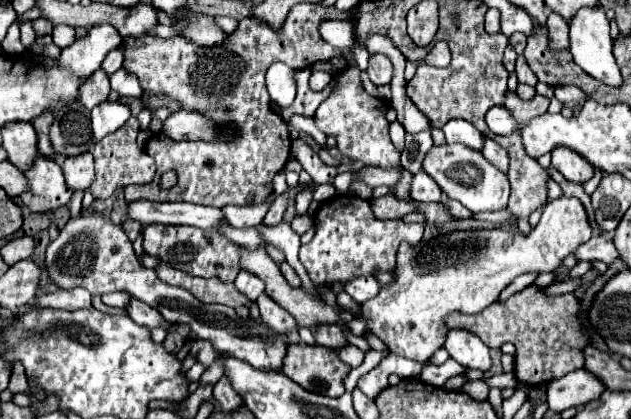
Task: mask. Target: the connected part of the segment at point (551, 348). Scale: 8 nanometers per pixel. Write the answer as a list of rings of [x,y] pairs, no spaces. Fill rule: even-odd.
[[[531,284],[503,302],[493,302],[479,314],[463,316],[455,312],[447,318],[447,324],[449,328],[467,328],[467,332],[481,338],[489,348],[501,348],[503,342],[515,346],[515,370],[483,378],[490,388],[515,388],[517,380],[527,386],[539,386],[583,368],[583,348],[589,344],[589,334],[579,320],[579,312],[581,304],[575,294],[549,296]]]

